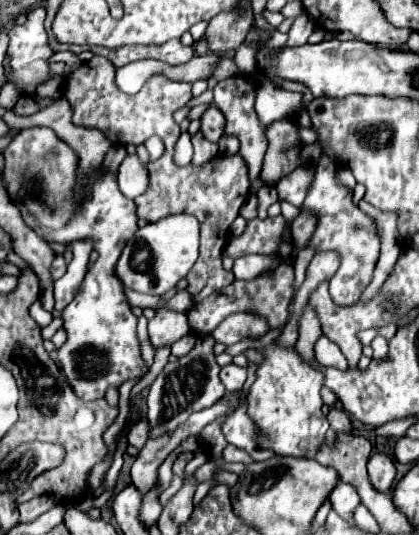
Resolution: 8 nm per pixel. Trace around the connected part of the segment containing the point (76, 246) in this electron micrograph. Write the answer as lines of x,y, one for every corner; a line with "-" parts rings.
75,241
71,243
73,258
69,263
69,269
61,279
55,281
55,309
63,311
75,297
77,289
83,283
83,277
87,273
89,253
93,251
89,241

